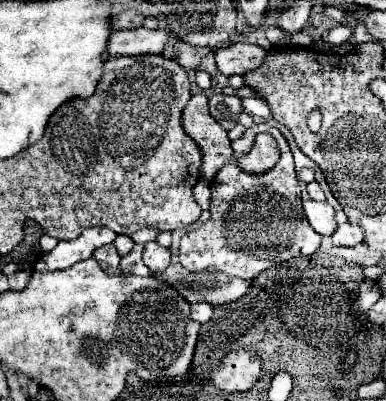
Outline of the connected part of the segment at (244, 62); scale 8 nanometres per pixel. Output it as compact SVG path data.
M234 43L214 51L216 67L222 75L242 75L246 71L258 69L264 63L264 49L250 43Z

